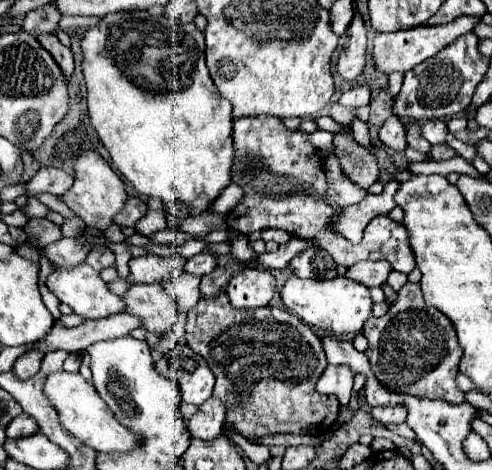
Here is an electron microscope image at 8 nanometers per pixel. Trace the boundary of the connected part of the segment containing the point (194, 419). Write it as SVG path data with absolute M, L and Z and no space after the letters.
M209 398L199 408L191 404L181 404L181 412L187 424L187 430L193 438L213 440L221 434L225 422L225 406L217 398Z

